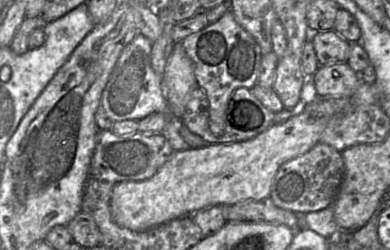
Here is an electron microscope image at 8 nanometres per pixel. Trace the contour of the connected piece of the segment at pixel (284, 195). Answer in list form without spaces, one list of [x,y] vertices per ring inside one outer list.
[[[318,143],[308,152],[282,164],[275,174],[270,199],[282,209],[294,213],[308,213],[332,205],[345,175],[342,152],[328,144]]]

